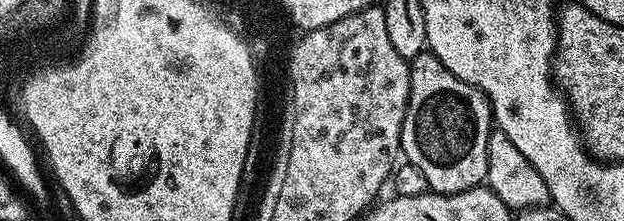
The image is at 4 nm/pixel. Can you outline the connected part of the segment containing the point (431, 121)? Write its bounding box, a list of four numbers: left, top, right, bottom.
[402,52,492,194]

